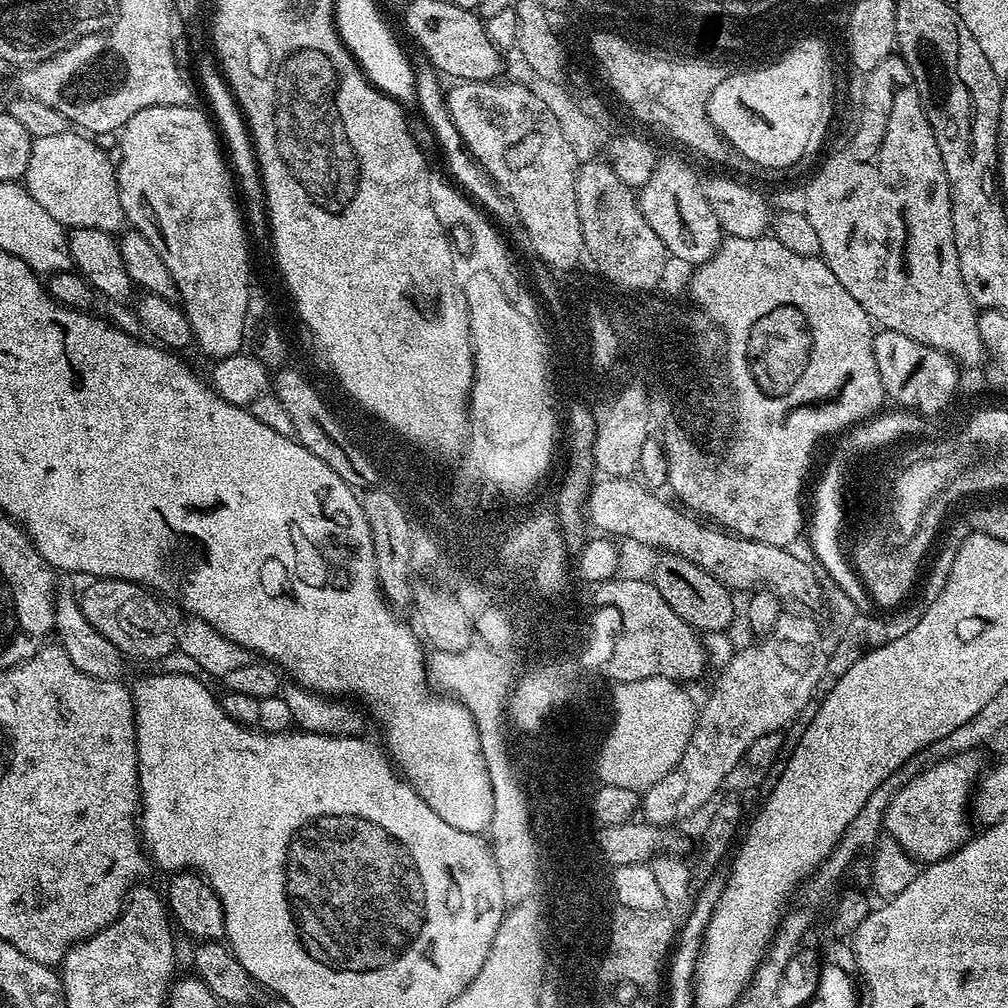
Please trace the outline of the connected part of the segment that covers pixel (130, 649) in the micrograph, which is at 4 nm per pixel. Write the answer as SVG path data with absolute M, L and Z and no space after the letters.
M92 578L87 583L84 593L78 597L80 612L86 614L86 622L90 622L90 626L94 626L94 630L98 630L98 634L105 636L125 657L137 656L140 660L160 662L164 656L177 651L177 609L165 597L153 592L151 588L143 588L141 584L135 584L129 580Z

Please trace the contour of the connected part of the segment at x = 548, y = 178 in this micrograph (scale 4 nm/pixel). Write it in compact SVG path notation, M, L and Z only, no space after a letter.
M465 80L453 83L446 97L450 118L458 128L469 154L492 176L493 182L514 202L532 243L532 252L540 255L549 268L575 268L584 252L582 226L576 201L577 149L566 140L562 127L534 94L527 83L500 84L494 80Z

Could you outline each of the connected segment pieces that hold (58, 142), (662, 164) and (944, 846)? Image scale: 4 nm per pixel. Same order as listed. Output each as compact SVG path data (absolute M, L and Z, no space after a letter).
M76 130L54 134L51 138L35 138L22 183L34 202L65 229L93 228L116 234L126 217L116 185L116 164L108 156L111 155L99 148L95 139Z
M661 159L650 174L649 180L639 187L638 199L646 222L650 222L654 234L658 234L658 238L662 238L662 242L668 247L669 257L676 259L677 256L684 264L699 266L716 253L722 239L720 223L718 218L714 218L714 210L710 210L710 202L704 193L702 180L699 180L682 161Z
M975 751L971 752L959 752L957 756L945 756L943 758L937 759L937 764L932 764L929 766L925 772L920 772L917 774L913 780L905 779L901 783L900 787L896 789L895 794L892 796L891 802L888 804L888 809L884 811L884 826L883 831L887 833L889 837L892 837L896 840L898 846L902 850L908 852L908 855L916 862L921 862L925 865L934 864L937 860L944 860L952 853L959 850L964 844L967 844L970 839L970 831L968 832L968 818L970 820L970 801L974 796L974 789L977 787L978 781L982 776L982 769L980 770L980 760L976 757L977 753Z

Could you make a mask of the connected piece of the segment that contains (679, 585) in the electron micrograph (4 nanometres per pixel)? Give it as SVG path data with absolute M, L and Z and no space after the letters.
M663 553L655 563L652 581L675 614L692 628L706 634L728 630L734 618L733 593L708 571L680 555Z

